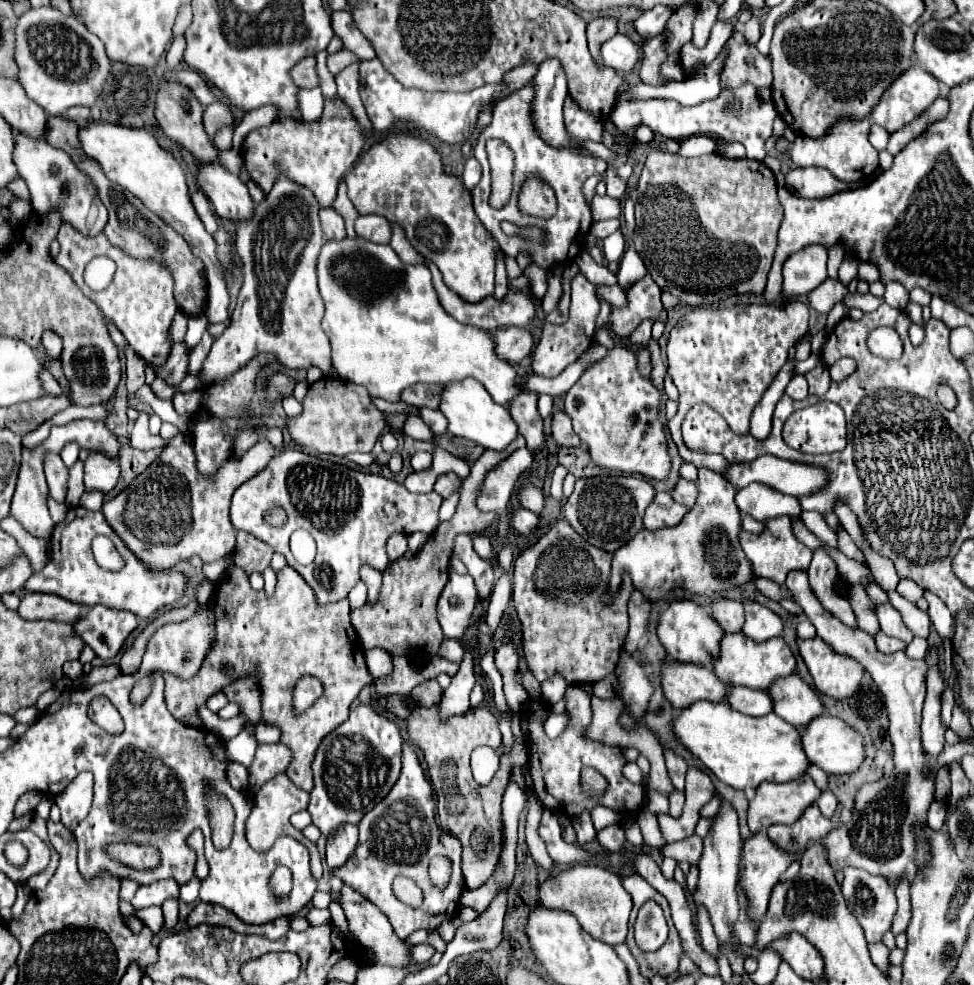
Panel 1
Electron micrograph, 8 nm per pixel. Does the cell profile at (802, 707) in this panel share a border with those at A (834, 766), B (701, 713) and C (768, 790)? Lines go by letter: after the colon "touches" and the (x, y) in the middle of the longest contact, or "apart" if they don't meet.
A: touches (813, 719)
B: touches (786, 721)
C: apart

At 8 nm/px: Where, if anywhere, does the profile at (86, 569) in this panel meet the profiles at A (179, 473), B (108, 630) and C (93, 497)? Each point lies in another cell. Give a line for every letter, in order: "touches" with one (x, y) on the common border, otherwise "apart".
A: touches (129, 548)
B: touches (115, 609)
C: touches (88, 509)

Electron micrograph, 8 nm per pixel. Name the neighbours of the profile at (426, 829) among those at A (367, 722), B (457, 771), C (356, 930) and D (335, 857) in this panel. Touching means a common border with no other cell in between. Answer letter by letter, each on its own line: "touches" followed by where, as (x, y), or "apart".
A: touches (392, 785)
B: touches (455, 835)
C: touches (378, 908)
D: touches (353, 850)

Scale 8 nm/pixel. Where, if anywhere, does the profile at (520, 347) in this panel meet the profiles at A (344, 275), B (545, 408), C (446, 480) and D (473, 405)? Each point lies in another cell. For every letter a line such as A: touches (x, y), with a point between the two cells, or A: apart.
A: touches (497, 352)
B: apart
C: apart
D: apart

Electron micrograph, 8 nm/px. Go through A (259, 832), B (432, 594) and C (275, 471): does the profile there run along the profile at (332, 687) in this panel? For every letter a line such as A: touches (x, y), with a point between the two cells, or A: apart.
A: touches (295, 784)
B: touches (355, 632)
C: touches (312, 589)

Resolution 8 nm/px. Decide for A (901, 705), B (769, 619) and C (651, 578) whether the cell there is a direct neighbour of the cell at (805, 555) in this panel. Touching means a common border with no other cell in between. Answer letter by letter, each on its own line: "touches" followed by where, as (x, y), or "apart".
A: touches (790, 571)
B: apart
C: touches (745, 554)

